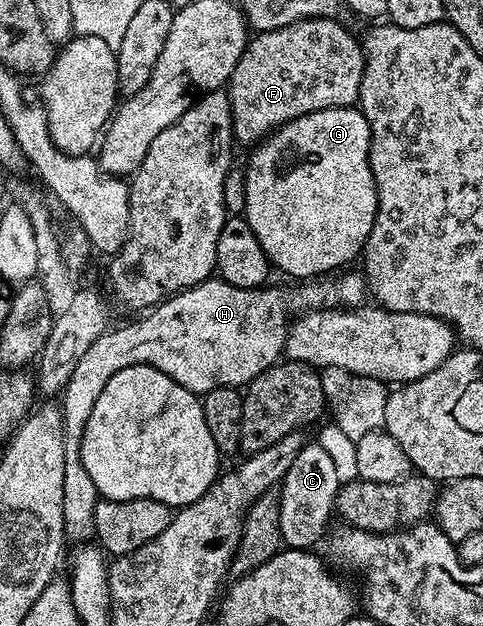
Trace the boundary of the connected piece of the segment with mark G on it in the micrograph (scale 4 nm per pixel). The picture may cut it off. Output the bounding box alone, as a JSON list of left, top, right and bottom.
[242,106,379,280]

